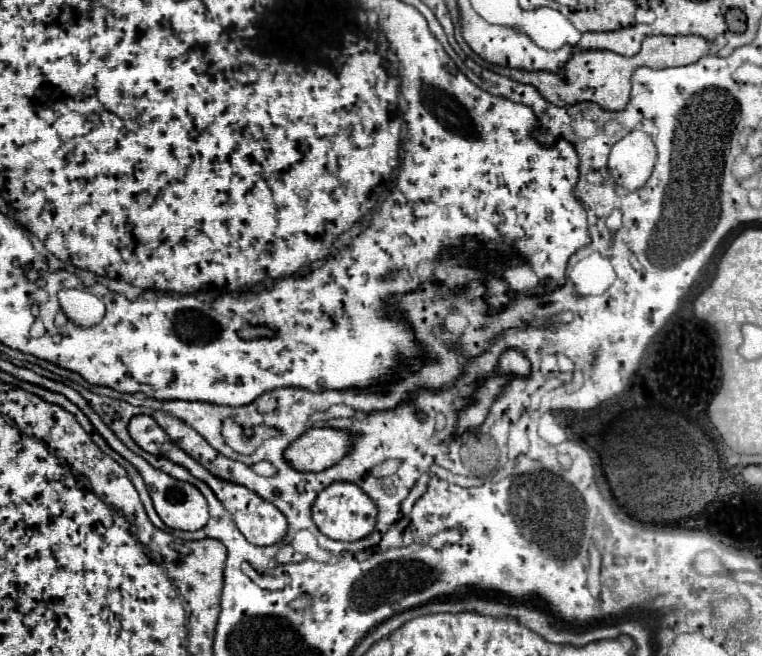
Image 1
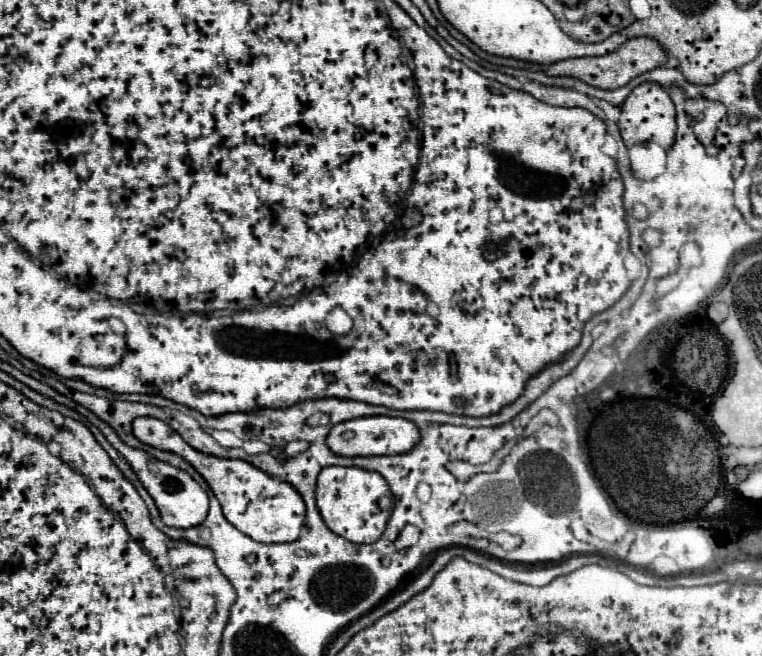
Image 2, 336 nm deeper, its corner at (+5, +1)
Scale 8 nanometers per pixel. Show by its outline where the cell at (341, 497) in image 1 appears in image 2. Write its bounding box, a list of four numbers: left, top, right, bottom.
[316,465,393,543]

